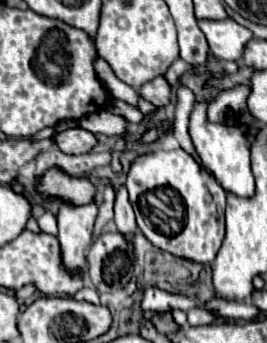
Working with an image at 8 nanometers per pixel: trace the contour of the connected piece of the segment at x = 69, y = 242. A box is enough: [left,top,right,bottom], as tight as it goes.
[57,204,97,274]

